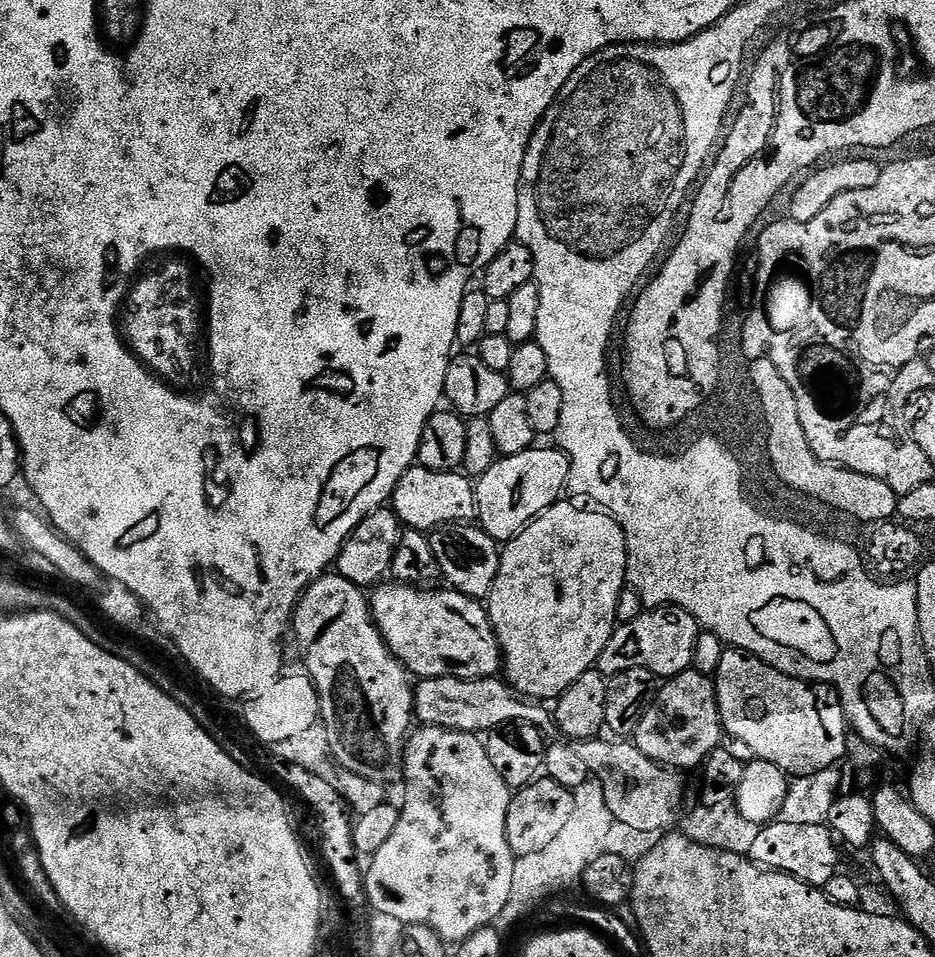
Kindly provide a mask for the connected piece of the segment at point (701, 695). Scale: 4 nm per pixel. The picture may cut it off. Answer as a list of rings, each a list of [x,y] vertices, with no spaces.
[[[689,670],[669,679],[657,692],[655,702],[648,707],[634,733],[634,743],[655,764],[685,770],[695,764],[696,767],[703,765],[707,756],[721,747],[720,736],[722,727],[716,685],[702,673]]]

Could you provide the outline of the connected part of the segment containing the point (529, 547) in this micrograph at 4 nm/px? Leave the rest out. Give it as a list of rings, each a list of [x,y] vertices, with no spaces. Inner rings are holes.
[[[557,502],[550,506],[540,516],[529,522],[511,541],[503,545],[498,574],[494,578],[491,592],[486,597],[486,607],[492,629],[496,631],[496,640],[500,643],[503,675],[506,677],[507,683],[519,695],[533,702],[555,701],[567,688],[574,686],[574,682],[578,682],[578,678],[582,678],[582,674],[591,672],[597,667],[599,656],[606,649],[606,644],[610,642],[612,632],[618,627],[616,607],[628,578],[623,573],[624,557],[626,555],[620,532],[617,532],[616,525],[612,524],[612,521],[606,520],[602,516],[589,516],[583,514],[583,512],[572,511],[572,508],[567,506],[565,502]]]

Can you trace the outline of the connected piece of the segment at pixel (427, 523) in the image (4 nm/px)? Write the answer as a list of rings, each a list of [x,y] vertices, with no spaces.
[[[413,466],[409,472],[402,474],[402,482],[398,482],[390,501],[390,507],[400,519],[401,525],[428,534],[443,529],[443,524],[453,526],[471,521],[477,515],[476,489],[473,481],[468,481],[462,473],[460,470],[439,472]]]

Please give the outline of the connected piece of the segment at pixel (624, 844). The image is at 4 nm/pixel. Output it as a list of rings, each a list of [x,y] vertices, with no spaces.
[[[589,778],[573,789],[575,794],[574,817],[569,819],[561,833],[543,850],[517,857],[513,871],[513,885],[510,886],[509,901],[497,920],[501,928],[510,928],[518,923],[530,910],[545,903],[550,897],[559,895],[564,888],[583,879],[591,863],[608,853],[614,853],[629,862],[639,862],[663,840],[666,829],[635,828],[611,809],[606,792],[595,778]]]

